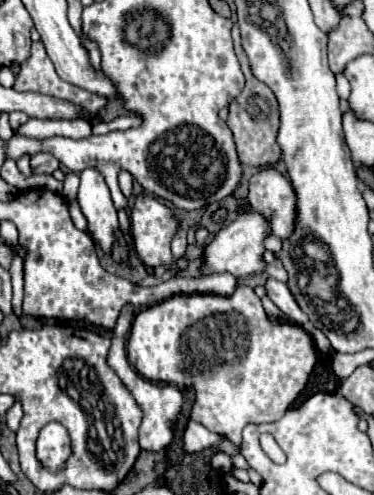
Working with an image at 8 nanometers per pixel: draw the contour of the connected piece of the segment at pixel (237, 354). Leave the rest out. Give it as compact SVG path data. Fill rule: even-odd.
M239 286L231 296L215 296L215 294L181 294L181 296L171 296L167 298L165 302L161 304L155 304L155 306L149 306L141 312L137 312L135 320L133 320L133 326L131 326L129 338L127 340L127 358L135 370L149 378L149 380L163 380L163 382L169 382L173 386L179 386L179 390L195 390L195 404L193 404L193 410L191 410L191 420L203 424L207 430L211 432L217 432L217 434L223 434L227 438L231 438L231 442L235 442L237 446L241 444L241 432L247 424L263 424L263 422L275 422L279 420L289 404L299 396L299 392L303 390L303 386L307 384L307 378L315 366L315 350L313 350L313 340L311 336L299 328L299 326L291 326L291 324L279 324L275 322L275 318L269 318L263 304L261 304L261 298L255 294L253 288L249 286Z

